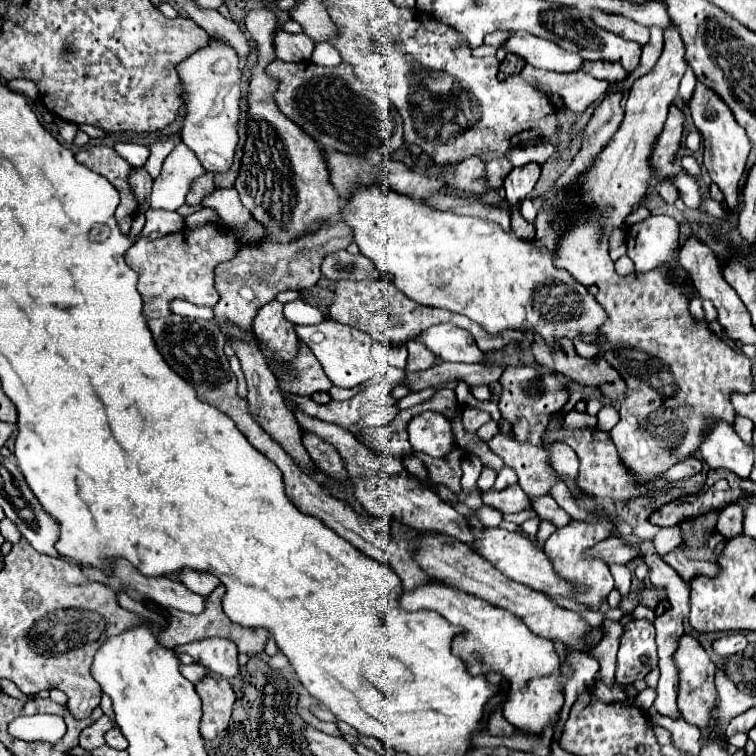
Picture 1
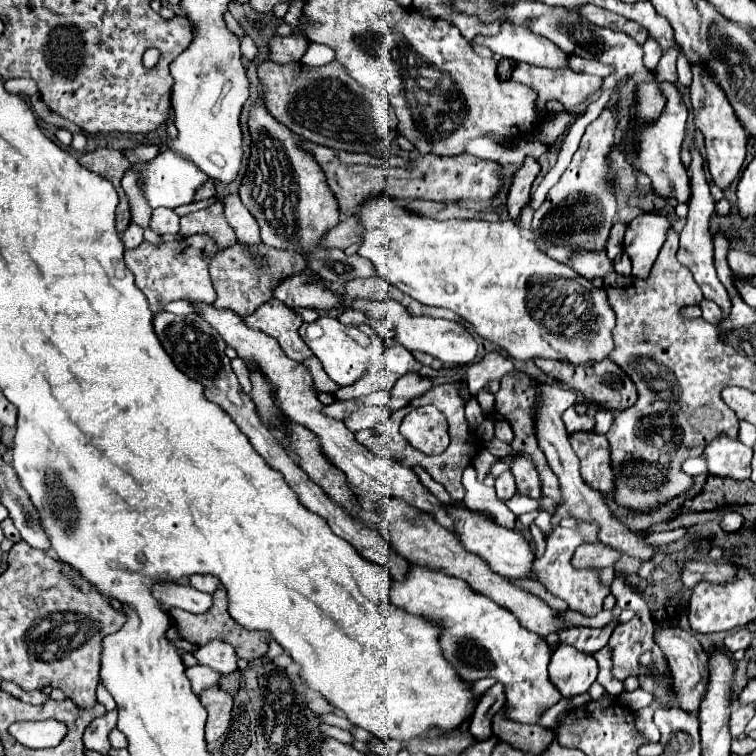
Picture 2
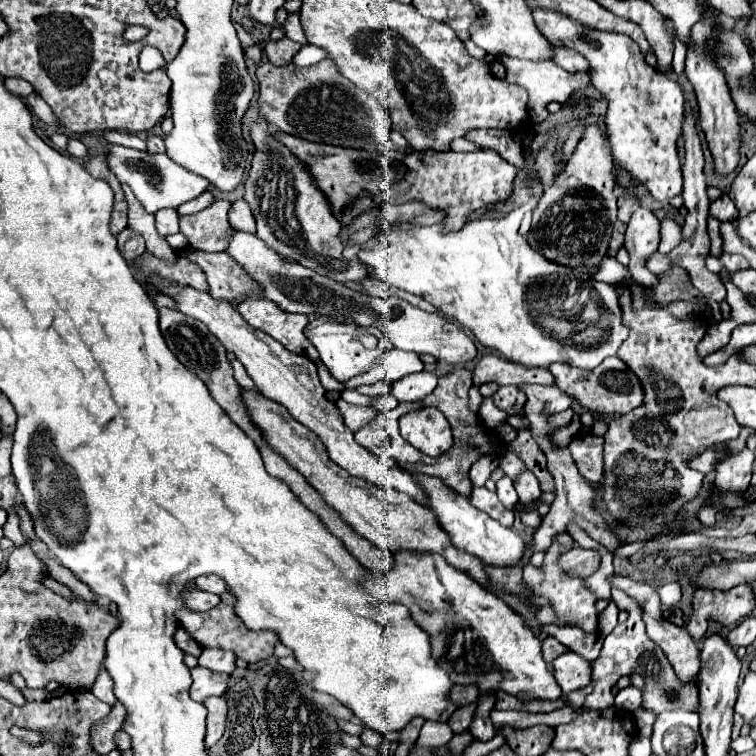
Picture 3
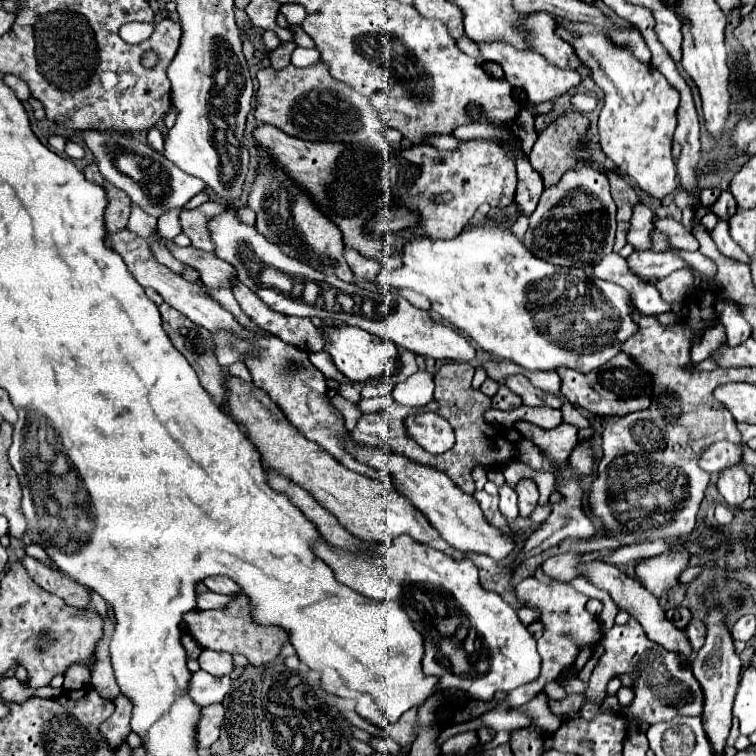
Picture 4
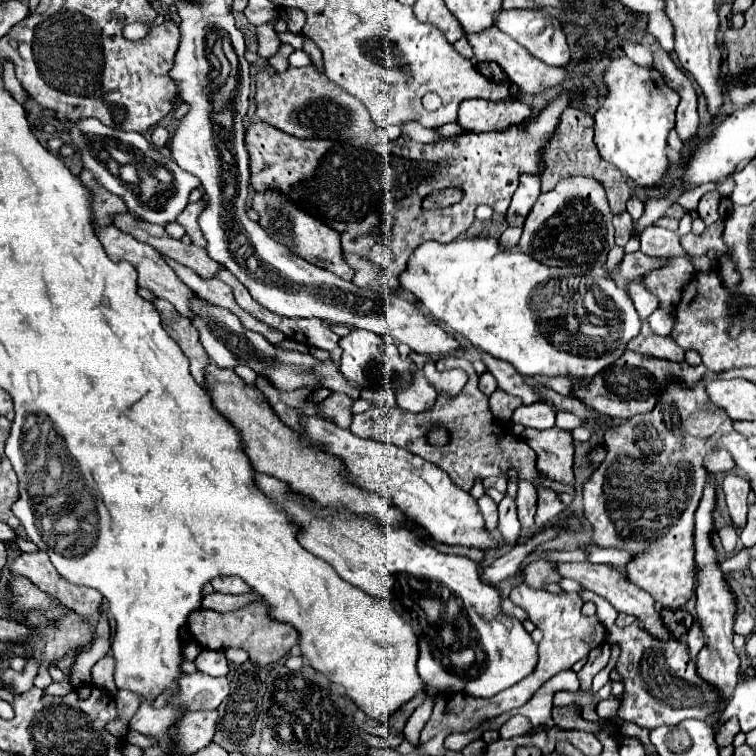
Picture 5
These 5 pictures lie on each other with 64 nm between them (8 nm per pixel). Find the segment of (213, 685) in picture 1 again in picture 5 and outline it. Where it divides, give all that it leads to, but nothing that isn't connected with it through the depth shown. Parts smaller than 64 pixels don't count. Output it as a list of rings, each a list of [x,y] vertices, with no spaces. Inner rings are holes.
[[[218,710],[190,712],[188,716],[184,716],[174,730],[180,750],[184,754],[196,754],[204,746],[208,746],[214,738],[216,722],[218,722]]]

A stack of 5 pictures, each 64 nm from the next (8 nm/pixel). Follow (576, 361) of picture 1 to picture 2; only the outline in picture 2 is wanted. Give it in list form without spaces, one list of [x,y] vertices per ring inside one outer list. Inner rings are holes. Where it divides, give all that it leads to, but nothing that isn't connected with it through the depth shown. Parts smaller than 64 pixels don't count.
[[[604,358],[602,362],[594,362],[594,364],[586,364],[586,366],[574,366],[568,360],[536,360],[536,366],[540,370],[544,370],[546,374],[550,374],[552,378],[560,380],[562,384],[568,384],[576,390],[580,390],[582,394],[586,394],[590,400],[594,400],[598,406],[608,408],[608,410],[624,410],[626,406],[634,404],[634,384],[630,382],[630,378],[626,378],[626,374],[622,372],[620,366],[614,366],[614,362],[610,362],[610,358]]]

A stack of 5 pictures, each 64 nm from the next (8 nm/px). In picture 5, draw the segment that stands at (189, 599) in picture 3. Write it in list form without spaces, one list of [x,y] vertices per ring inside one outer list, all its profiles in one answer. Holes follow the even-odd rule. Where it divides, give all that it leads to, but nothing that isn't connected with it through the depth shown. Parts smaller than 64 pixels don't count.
[[[212,592],[212,594],[208,594],[208,596],[202,598],[202,608],[226,612],[226,610],[236,610],[238,606],[246,606],[246,602],[252,602],[252,600],[260,600],[260,598],[256,594],[248,594],[248,596],[228,596],[228,594]]]

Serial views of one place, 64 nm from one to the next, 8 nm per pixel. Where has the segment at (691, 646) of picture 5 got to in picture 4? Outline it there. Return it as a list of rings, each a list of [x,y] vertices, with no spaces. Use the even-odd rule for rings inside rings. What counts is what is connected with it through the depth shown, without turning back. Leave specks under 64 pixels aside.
[[[692,620],[686,626],[686,634],[688,634],[688,640],[690,640],[690,644],[692,644],[694,650],[698,650],[704,644],[704,628],[702,620]]]

